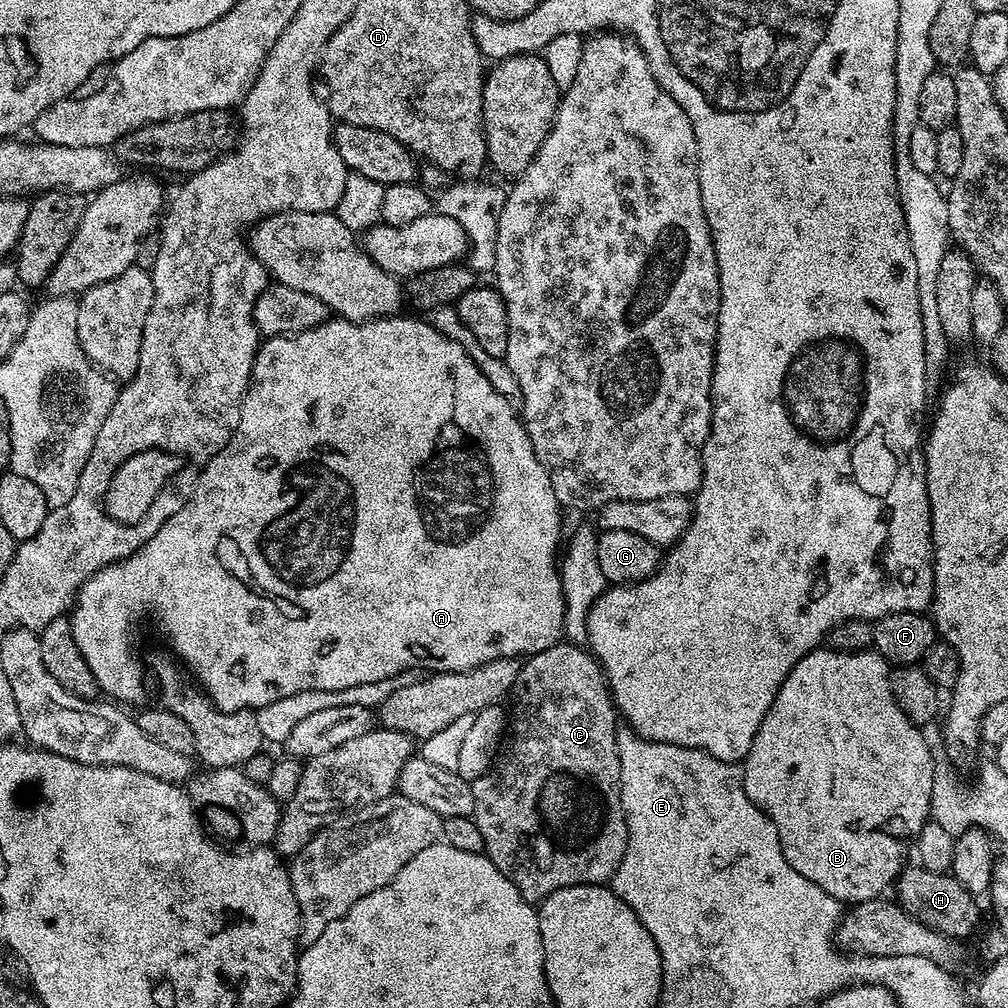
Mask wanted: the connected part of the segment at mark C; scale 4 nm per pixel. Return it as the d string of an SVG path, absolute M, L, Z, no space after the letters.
M561 642L546 650L536 652L521 663L520 673L510 693L510 700L513 700L516 705L513 706L512 712L510 708L511 732L507 737L506 747L489 772L482 774L482 778L471 781L474 794L474 808L471 817L476 821L478 830L482 834L483 855L487 856L490 862L494 862L494 866L498 866L498 870L502 870L502 874L506 874L506 878L510 878L510 882L514 882L514 886L522 894L522 898L526 898L529 902L542 901L550 894L554 894L554 890L562 890L566 886L607 885L626 854L628 827L620 797L620 763L618 762L618 742L616 741L618 713L616 705L612 702L612 694L608 691L608 682L604 678L604 669L601 668L600 661L592 655L591 651L571 642Z

